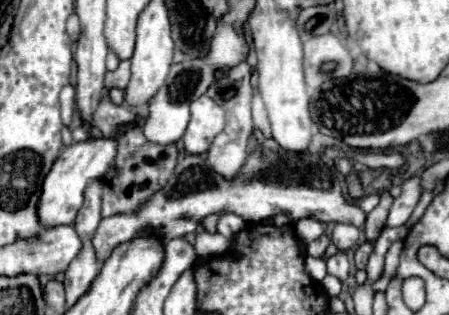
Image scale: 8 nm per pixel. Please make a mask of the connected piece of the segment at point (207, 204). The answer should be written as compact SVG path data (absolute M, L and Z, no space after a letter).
M264 140L260 150L252 150L236 180L224 180L220 174L208 168L204 156L186 154L182 158L182 174L174 176L166 188L162 188L144 208L132 216L104 218L94 236L94 248L100 264L112 254L112 248L124 240L132 240L146 228L160 234L164 240L172 240L194 232L200 226L200 218L214 212L234 212L246 222L260 222L280 212L294 220L312 216L320 222L344 222L352 226L364 226L366 214L354 202L346 202L338 186L338 172L330 162L322 164L314 154L284 152L276 140Z

